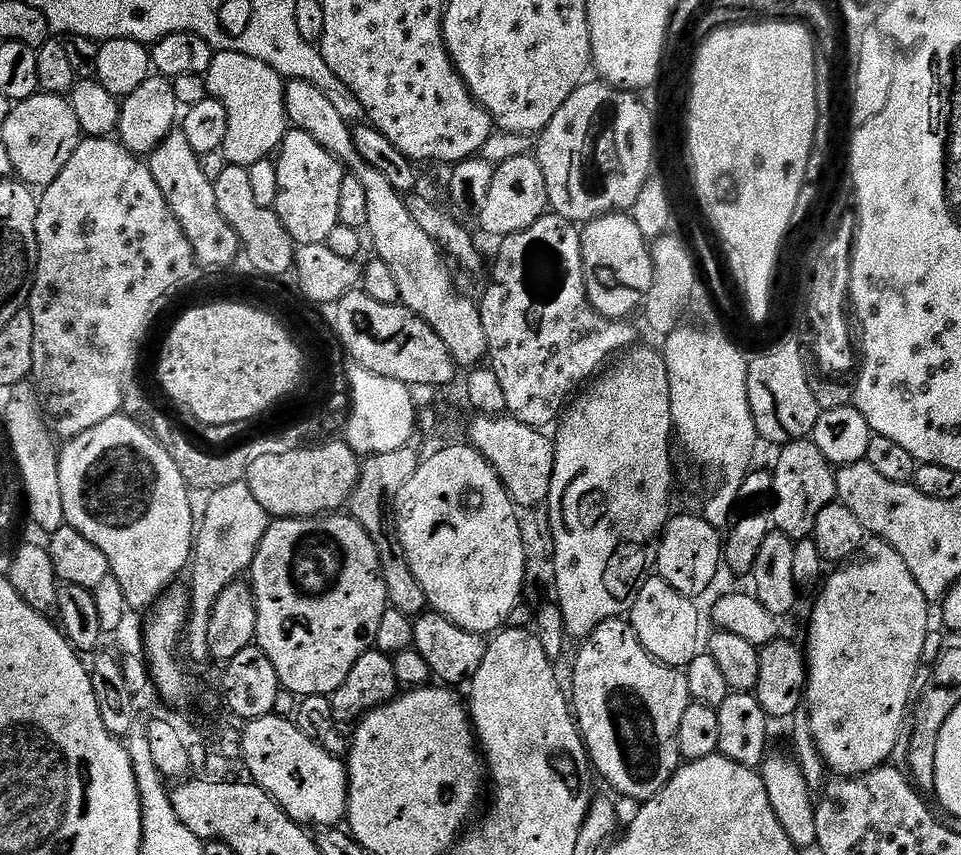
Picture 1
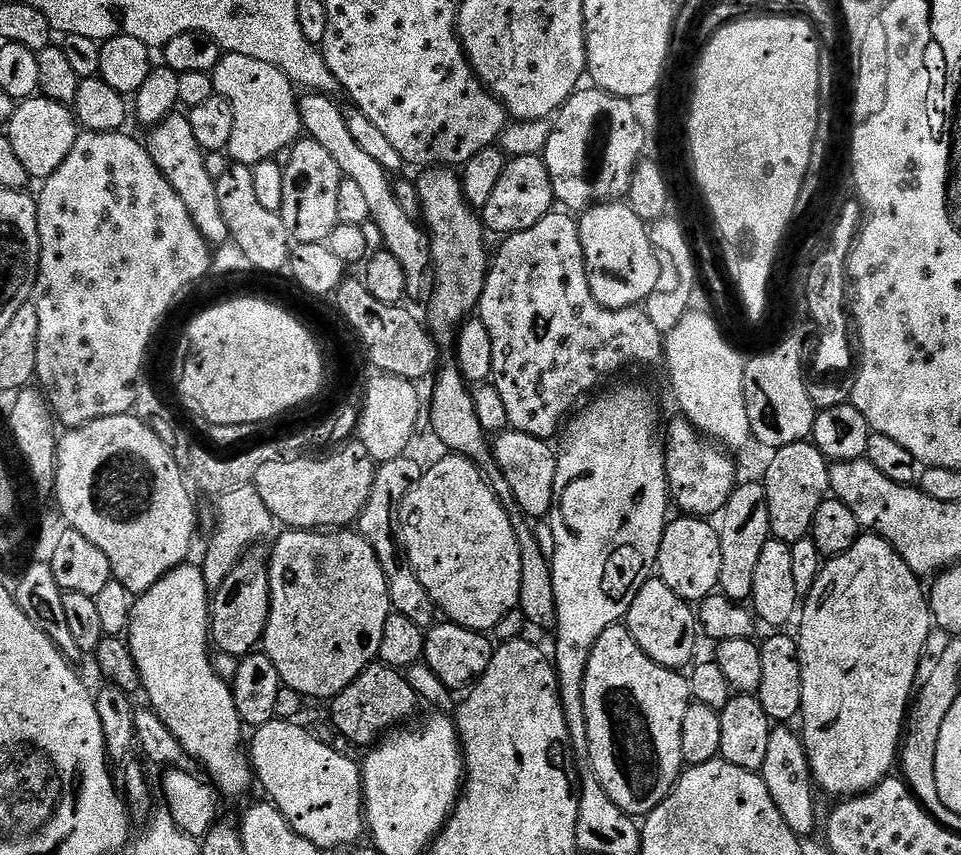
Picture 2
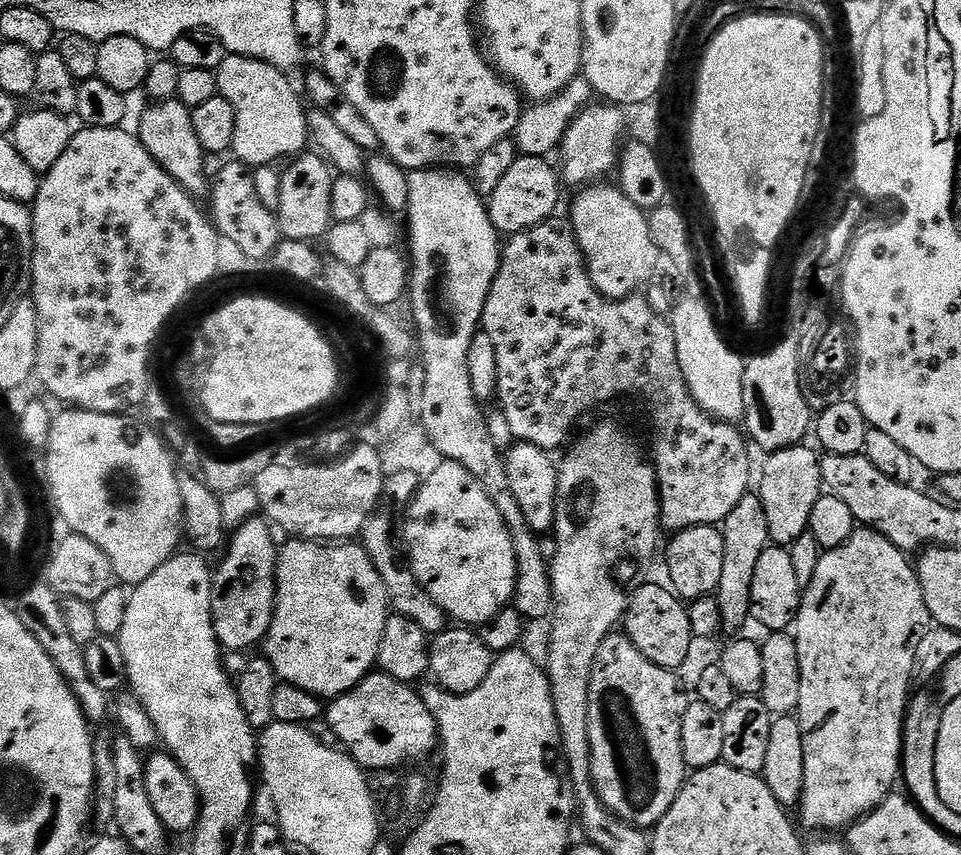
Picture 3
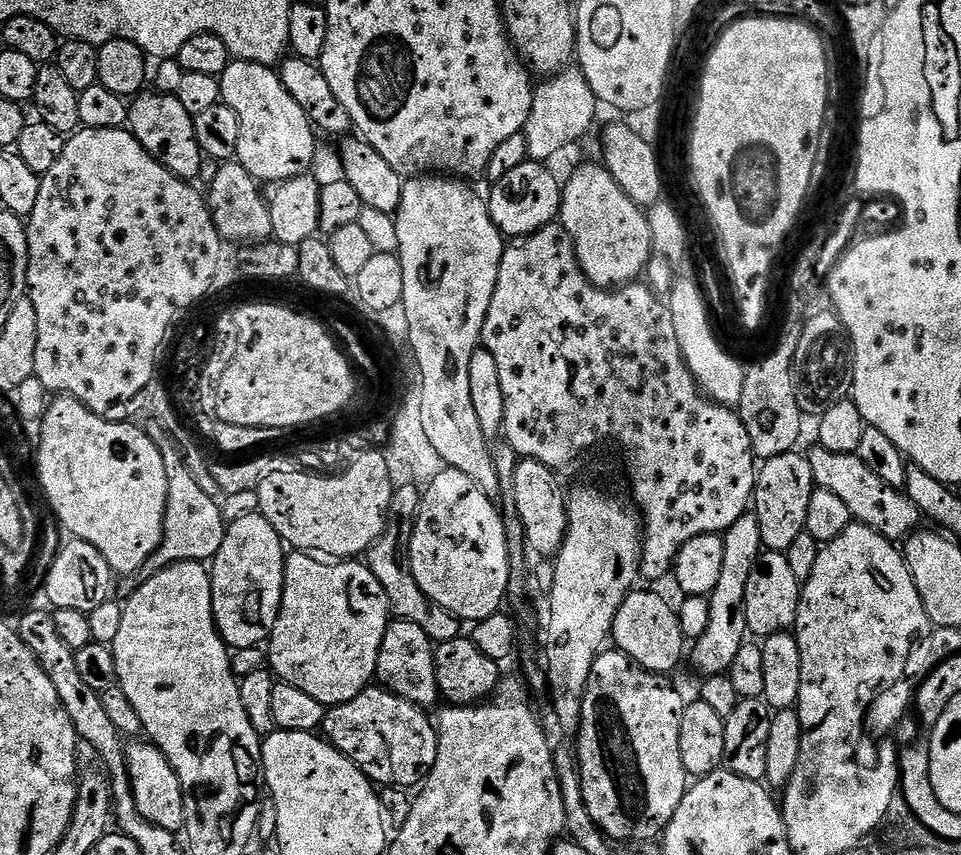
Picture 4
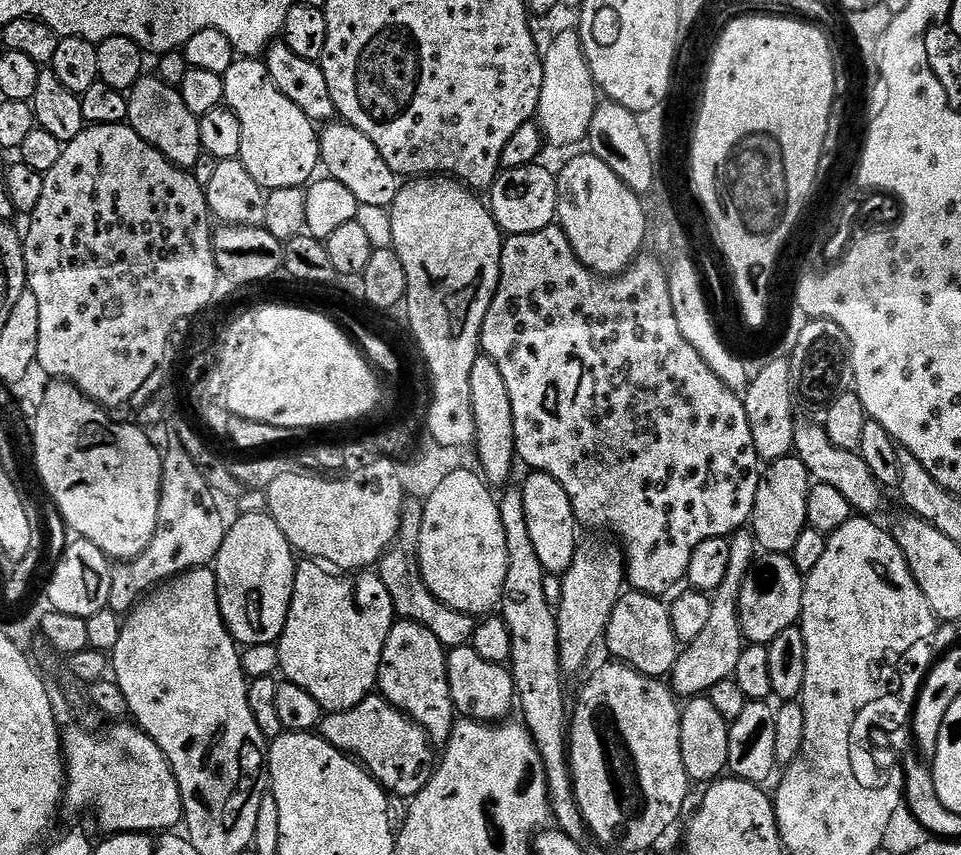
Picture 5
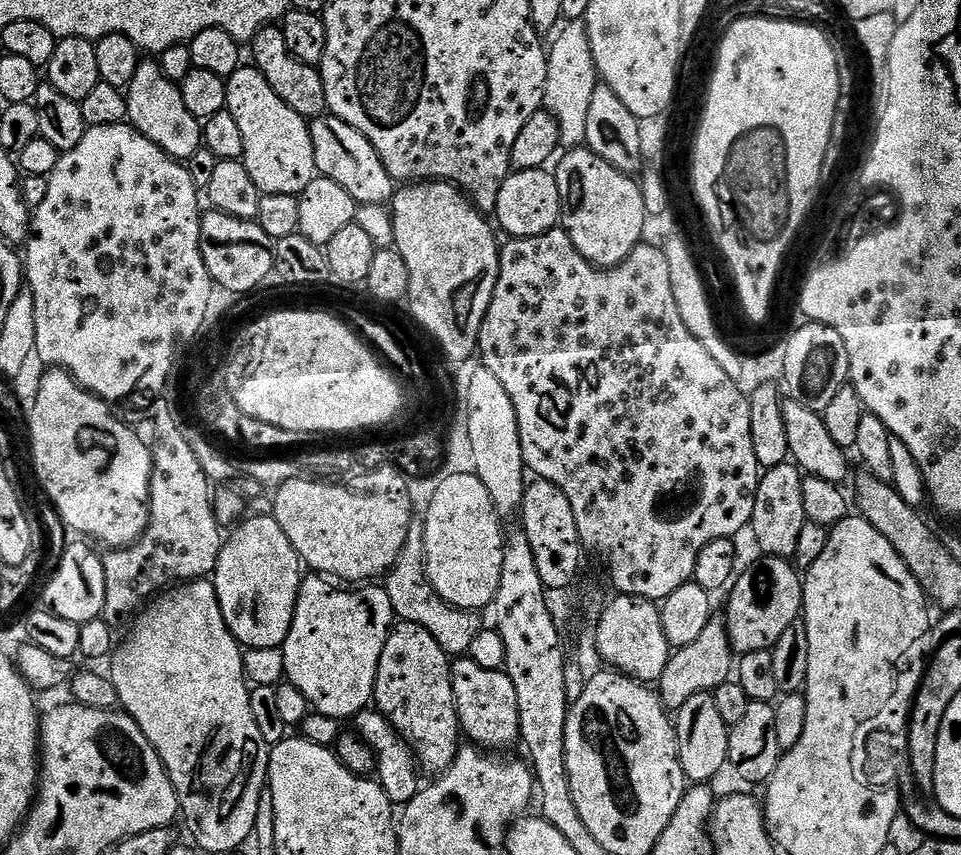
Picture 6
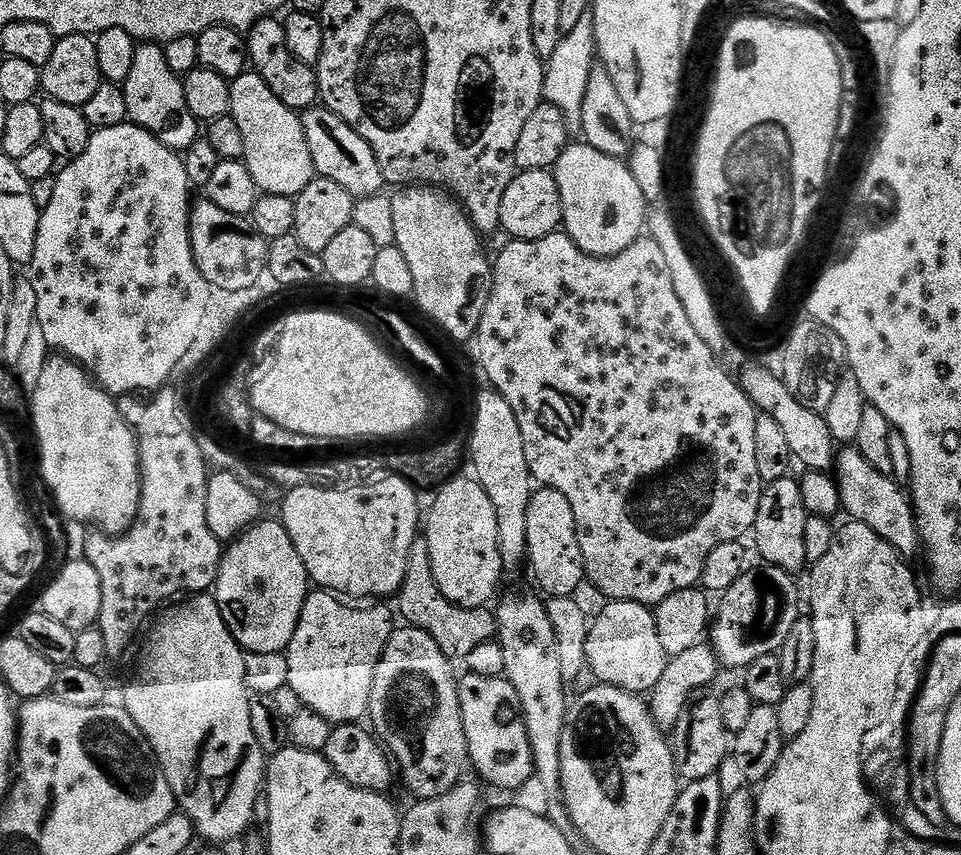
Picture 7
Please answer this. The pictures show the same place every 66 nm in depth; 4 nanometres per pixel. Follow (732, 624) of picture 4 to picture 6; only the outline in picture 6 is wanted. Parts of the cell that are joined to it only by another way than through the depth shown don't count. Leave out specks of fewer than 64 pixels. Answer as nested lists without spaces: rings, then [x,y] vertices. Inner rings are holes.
[[[716,614],[706,630],[702,630],[701,636],[690,642],[690,646],[682,646],[669,655],[666,670],[662,670],[658,681],[660,701],[669,713],[675,714],[679,708],[686,706],[689,698],[694,698],[694,694],[712,692],[718,686],[729,683],[733,672],[734,653],[728,640],[728,625],[723,615]]]

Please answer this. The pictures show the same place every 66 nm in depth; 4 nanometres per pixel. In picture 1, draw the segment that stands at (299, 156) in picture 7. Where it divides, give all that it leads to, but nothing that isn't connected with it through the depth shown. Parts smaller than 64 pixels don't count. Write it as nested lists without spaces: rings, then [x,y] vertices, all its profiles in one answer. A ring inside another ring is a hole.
[[[216,52],[210,62],[206,79],[209,97],[222,100],[226,106],[226,142],[222,151],[227,163],[249,170],[255,169],[255,164],[262,163],[268,155],[271,157],[279,149],[290,127],[284,101],[284,77],[277,74],[266,62],[258,62],[258,58],[250,58],[237,52]]]

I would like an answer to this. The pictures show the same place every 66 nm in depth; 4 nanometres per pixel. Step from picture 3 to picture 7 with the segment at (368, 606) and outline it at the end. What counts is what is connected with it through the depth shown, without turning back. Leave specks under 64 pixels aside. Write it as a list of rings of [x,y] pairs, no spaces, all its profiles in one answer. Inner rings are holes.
[[[327,590],[309,591],[308,597],[304,599],[302,606],[302,614],[298,618],[298,626],[294,630],[294,638],[290,638],[290,646],[287,650],[288,665],[290,666],[290,674],[288,675],[288,687],[294,690],[294,694],[298,694],[301,705],[310,709],[312,712],[318,713],[322,718],[326,718],[329,724],[335,726],[340,724],[360,724],[367,717],[368,707],[370,706],[370,686],[374,686],[374,670],[378,666],[378,662],[382,658],[382,654],[386,650],[386,642],[392,637],[394,631],[394,623],[392,624],[392,616],[394,620],[394,612],[387,608],[387,603],[376,602],[373,608],[351,608],[351,603],[345,602],[339,595],[333,594]]]

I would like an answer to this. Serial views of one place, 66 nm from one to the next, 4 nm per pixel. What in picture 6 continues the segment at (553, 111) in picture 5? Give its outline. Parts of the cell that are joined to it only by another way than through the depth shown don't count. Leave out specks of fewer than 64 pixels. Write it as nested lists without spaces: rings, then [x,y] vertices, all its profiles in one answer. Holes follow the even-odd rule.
[[[583,20],[567,21],[555,36],[556,41],[547,49],[548,73],[544,91],[544,108],[558,122],[561,145],[571,150],[585,143],[586,113],[590,111],[590,98],[596,89],[598,77],[594,54],[590,50],[590,38]]]

